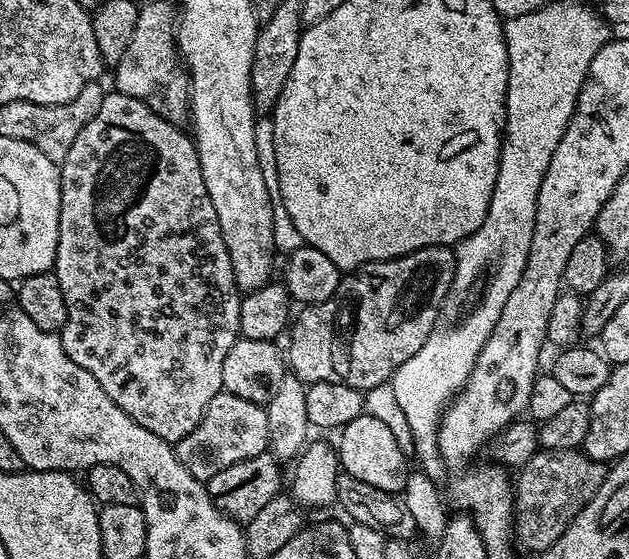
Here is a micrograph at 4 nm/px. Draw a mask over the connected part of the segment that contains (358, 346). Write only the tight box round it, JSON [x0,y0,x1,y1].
[287,246,456,392]

